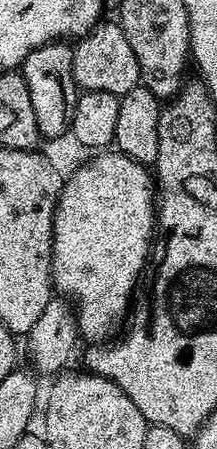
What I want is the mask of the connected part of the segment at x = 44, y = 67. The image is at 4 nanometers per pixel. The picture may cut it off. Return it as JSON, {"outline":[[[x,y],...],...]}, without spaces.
{"outline":[[[58,41],[35,49],[19,68],[19,73],[27,81],[27,89],[31,93],[35,125],[39,125],[42,140],[57,139],[60,135],[70,134],[79,94],[77,82],[71,73],[72,60],[73,47],[68,42]]]}

